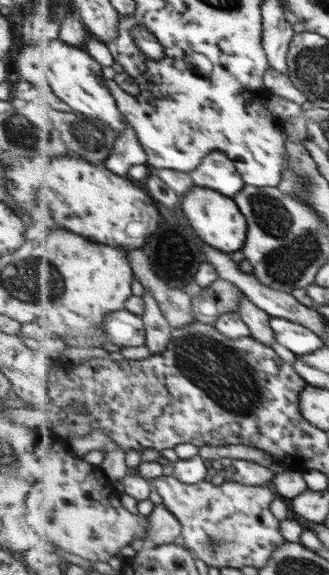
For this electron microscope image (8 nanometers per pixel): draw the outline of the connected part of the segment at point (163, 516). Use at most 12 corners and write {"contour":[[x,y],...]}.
{"contour":[[165,505],[150,515],[148,544],[172,544],[183,536],[182,521]]}

